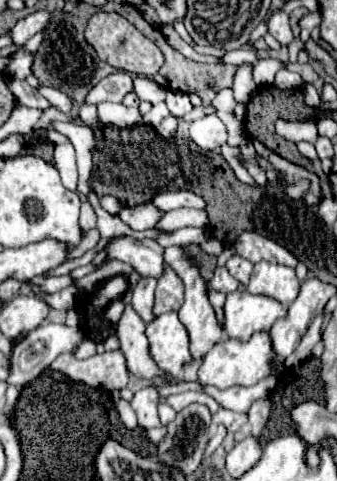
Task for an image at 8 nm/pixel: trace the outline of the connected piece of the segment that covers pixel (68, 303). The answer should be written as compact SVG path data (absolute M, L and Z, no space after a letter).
M71 285L69 289L63 289L63 291L53 293L53 295L43 293L43 297L47 299L47 303L49 303L53 309L71 309L71 307L75 305L75 295L77 295L77 293L79 293L79 291Z

